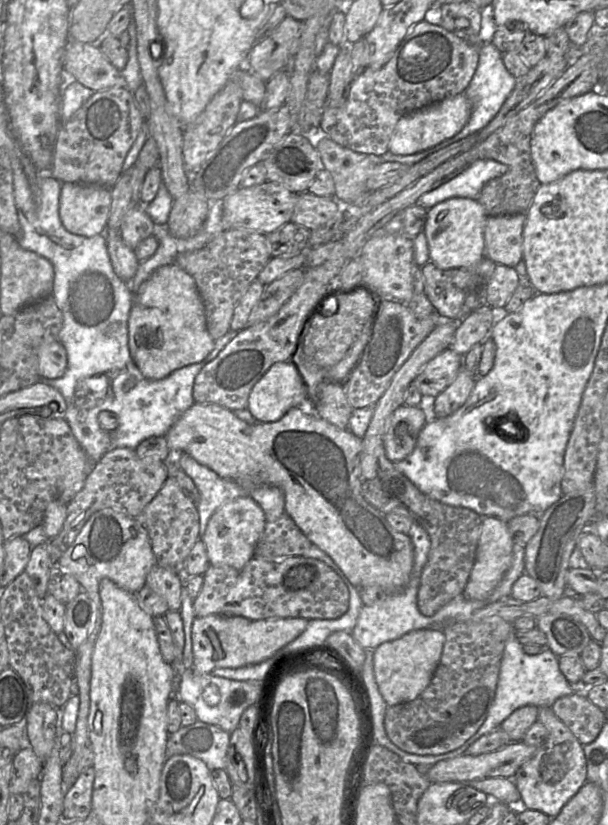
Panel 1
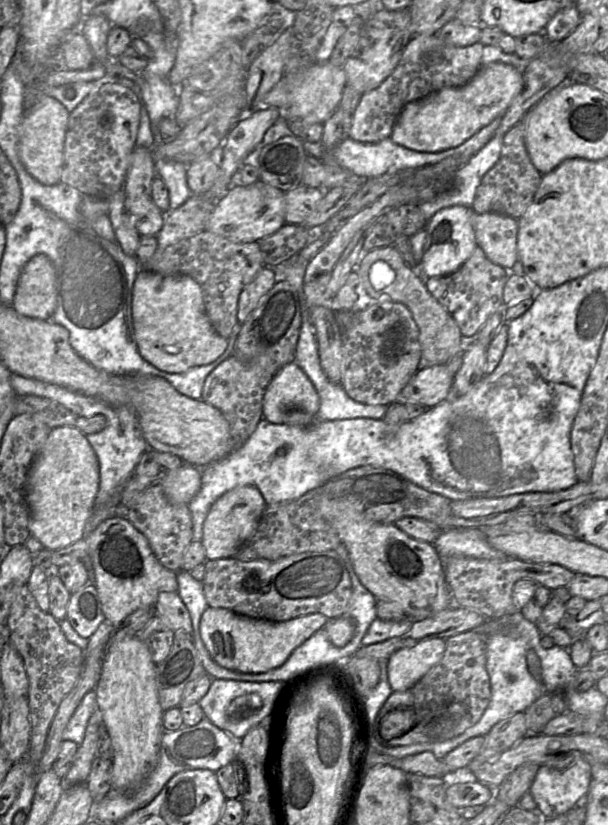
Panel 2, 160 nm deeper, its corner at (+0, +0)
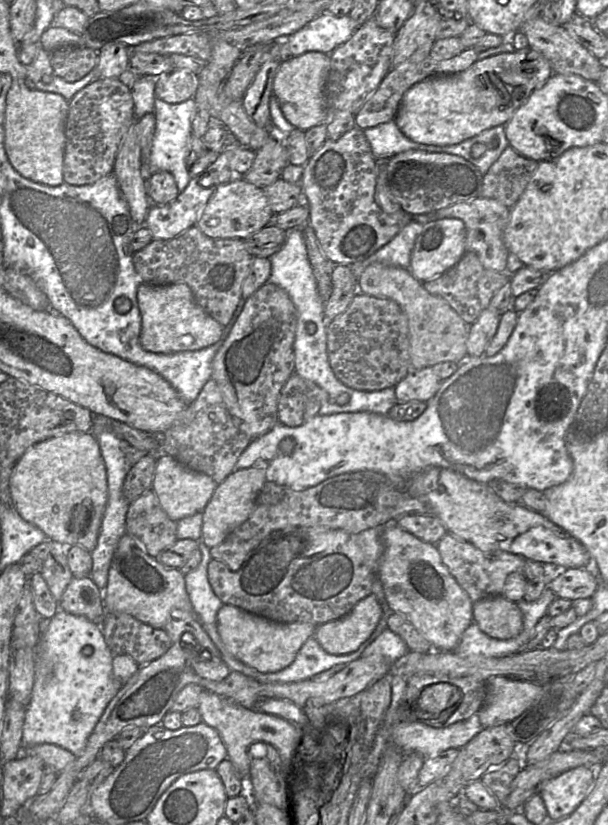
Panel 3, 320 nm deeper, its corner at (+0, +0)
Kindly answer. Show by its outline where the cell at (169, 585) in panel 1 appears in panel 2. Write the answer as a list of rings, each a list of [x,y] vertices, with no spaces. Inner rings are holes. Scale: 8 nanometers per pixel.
[[[162,592],[154,606],[155,615],[173,631],[182,630],[192,634],[189,612],[177,592]]]

